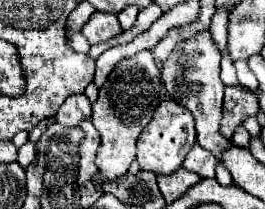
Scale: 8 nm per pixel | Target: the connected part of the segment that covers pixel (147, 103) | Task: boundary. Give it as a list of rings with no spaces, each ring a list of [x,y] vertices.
[[[151,51],[121,61],[121,65],[113,69],[107,83],[99,89],[97,101],[93,103],[93,125],[101,135],[101,145],[95,157],[95,165],[97,165],[97,175],[93,177],[95,183],[119,179],[129,171],[129,165],[135,159],[137,137],[153,119],[153,113],[161,103],[159,95],[161,95],[159,69],[155,65]]]

